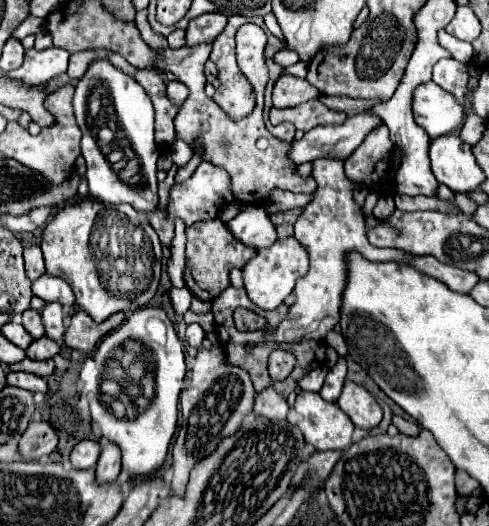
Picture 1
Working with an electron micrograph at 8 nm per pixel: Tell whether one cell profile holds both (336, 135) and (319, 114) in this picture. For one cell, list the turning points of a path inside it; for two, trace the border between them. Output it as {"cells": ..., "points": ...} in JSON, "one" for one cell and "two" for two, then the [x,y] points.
{"cells":"two","points":[[305,133],[312,130],[312,128],[316,128],[316,126],[330,124],[342,125],[346,121],[347,117]]}

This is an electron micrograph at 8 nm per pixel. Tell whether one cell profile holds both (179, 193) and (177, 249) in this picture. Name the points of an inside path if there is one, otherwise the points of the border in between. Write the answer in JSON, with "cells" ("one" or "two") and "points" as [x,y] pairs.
{"cells":"two","points":[[171,248],[172,240],[175,236],[176,220],[183,220],[183,223],[187,227]]}

